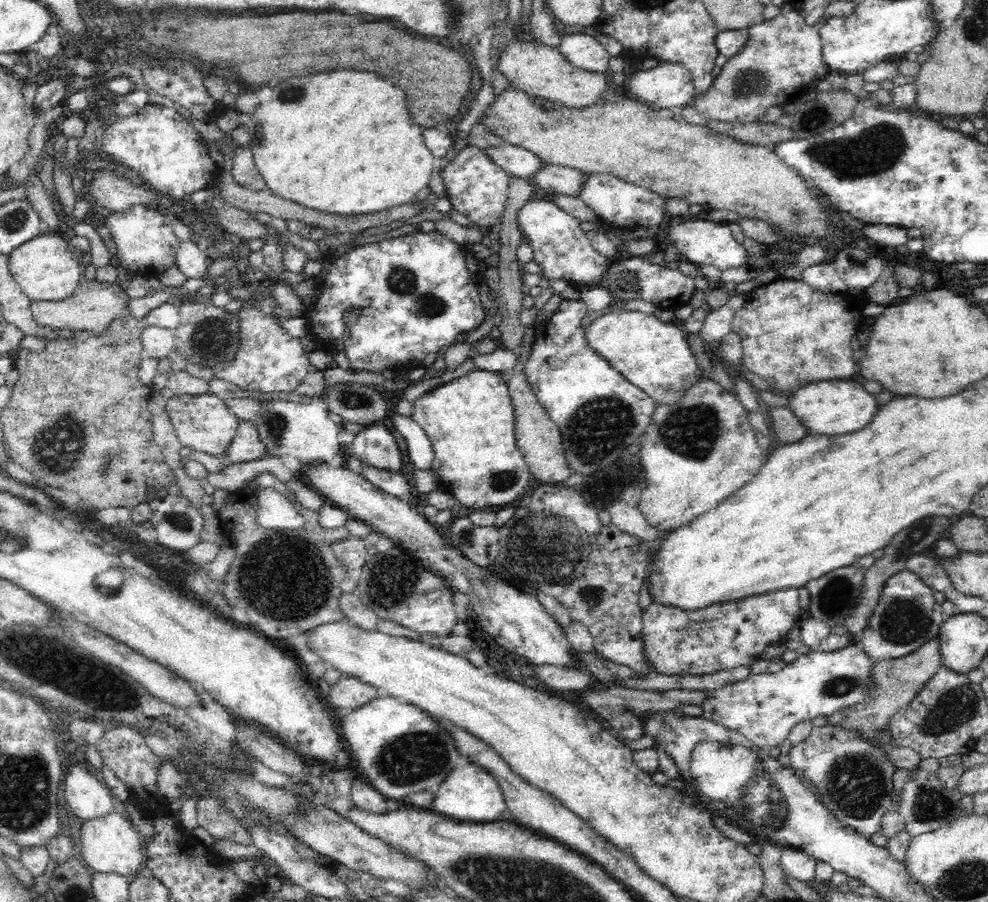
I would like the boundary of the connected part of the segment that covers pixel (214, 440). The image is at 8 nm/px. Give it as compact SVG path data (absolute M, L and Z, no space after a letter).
M211 393L200 395L174 395L166 400L166 409L179 442L194 451L205 452L220 457L236 436L239 417L232 413L226 400Z

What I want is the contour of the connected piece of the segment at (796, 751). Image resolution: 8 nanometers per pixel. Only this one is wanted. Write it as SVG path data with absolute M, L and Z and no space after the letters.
M813 727L804 741L795 744L788 752L790 767L809 781L817 790L817 798L842 824L853 827L870 840L880 832L881 821L897 804L894 795L897 768L884 759L878 747L857 738L840 727Z

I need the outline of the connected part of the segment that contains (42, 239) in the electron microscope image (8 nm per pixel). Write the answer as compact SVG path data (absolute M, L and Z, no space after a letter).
M46 230L9 254L9 267L22 292L31 300L64 300L76 290L84 274L84 265L70 248L67 238Z

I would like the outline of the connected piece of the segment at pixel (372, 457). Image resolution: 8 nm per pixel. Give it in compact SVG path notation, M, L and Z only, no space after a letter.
M381 421L364 426L350 444L354 458L366 468L402 475L402 452L392 430Z

